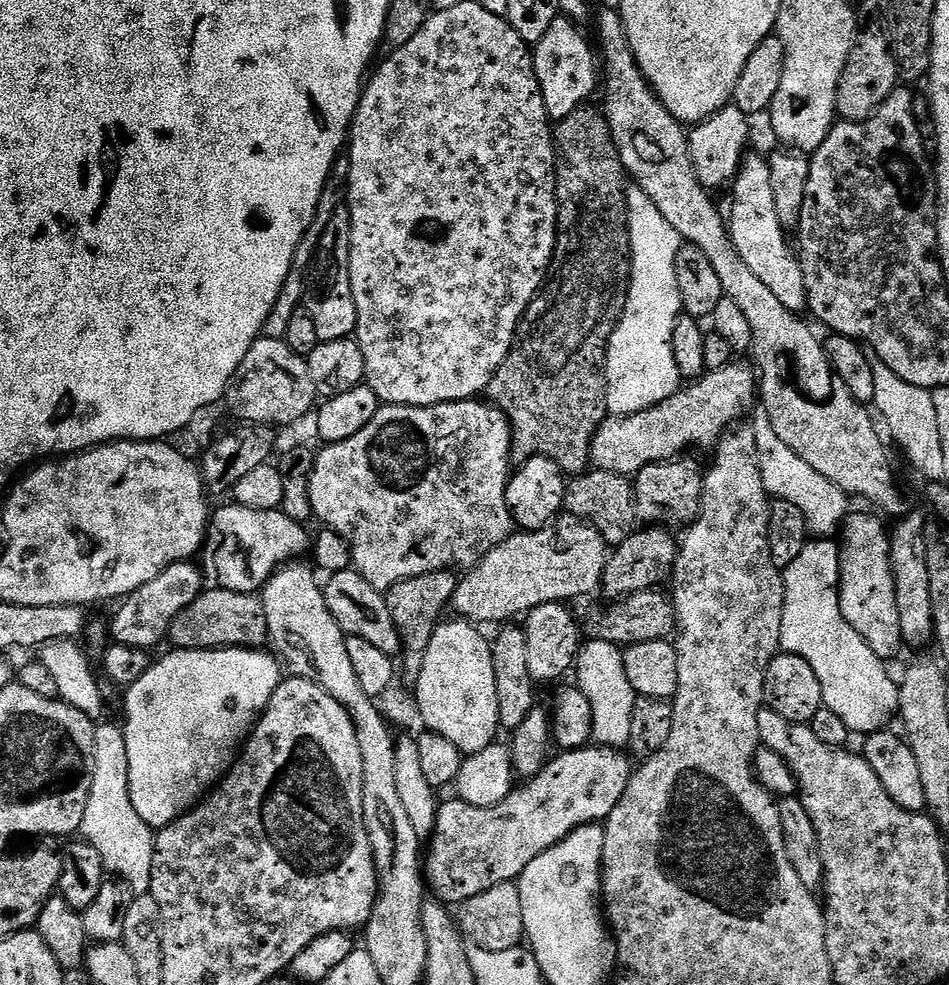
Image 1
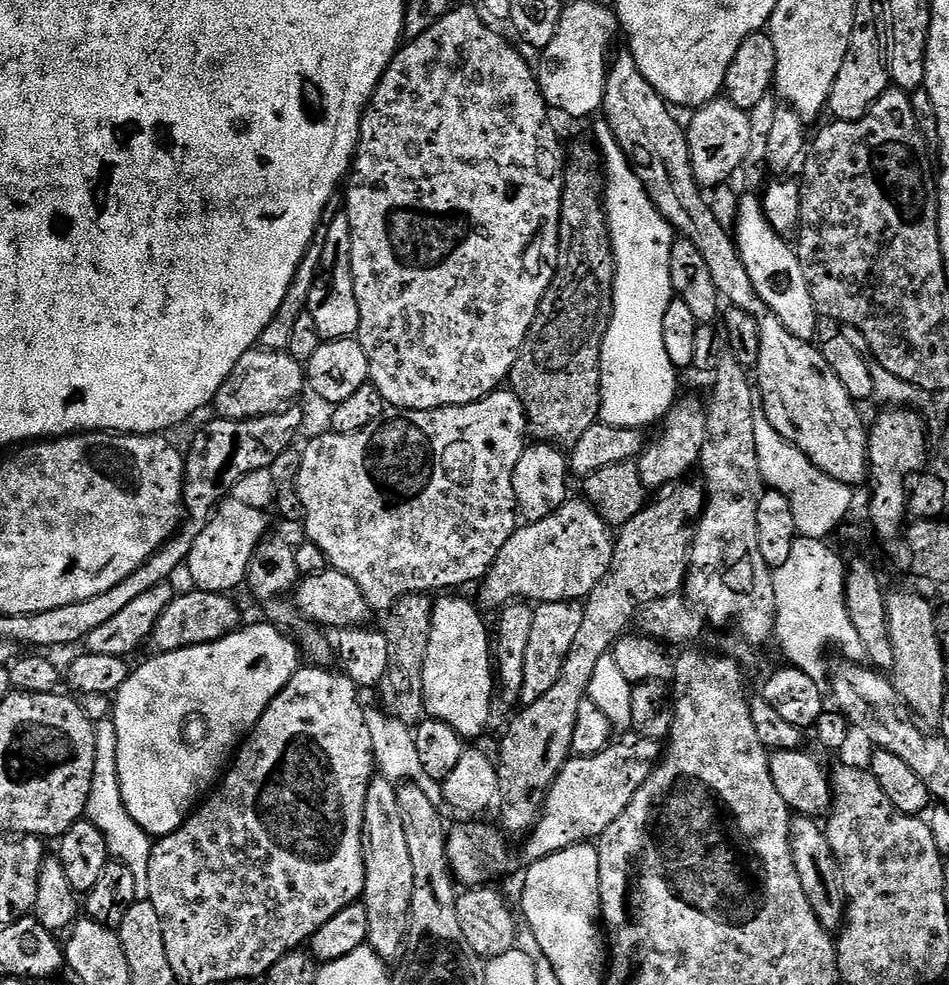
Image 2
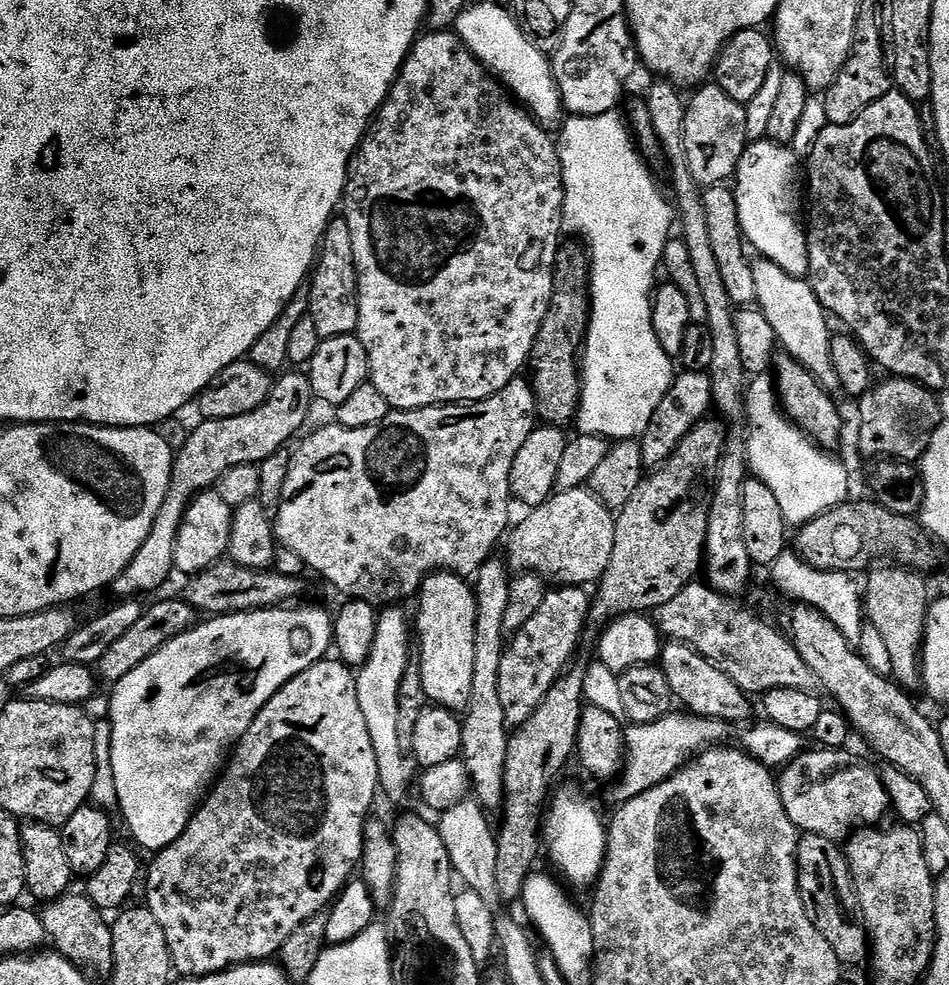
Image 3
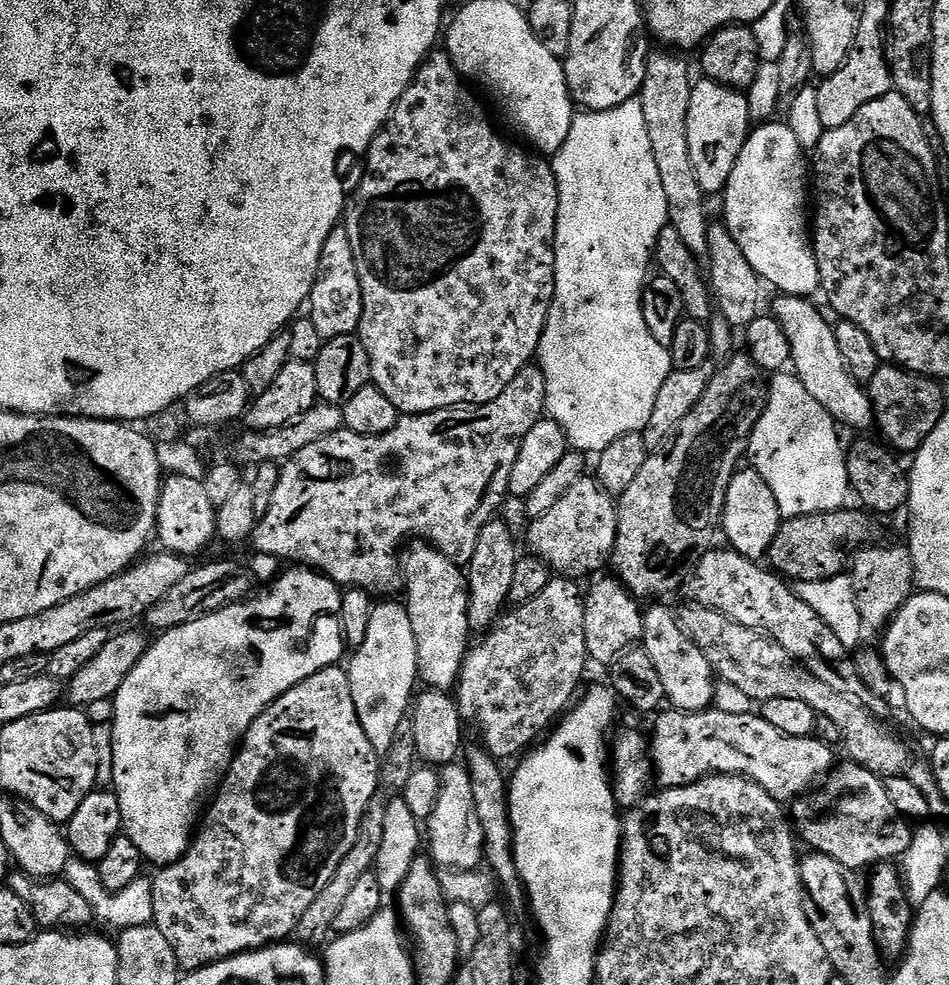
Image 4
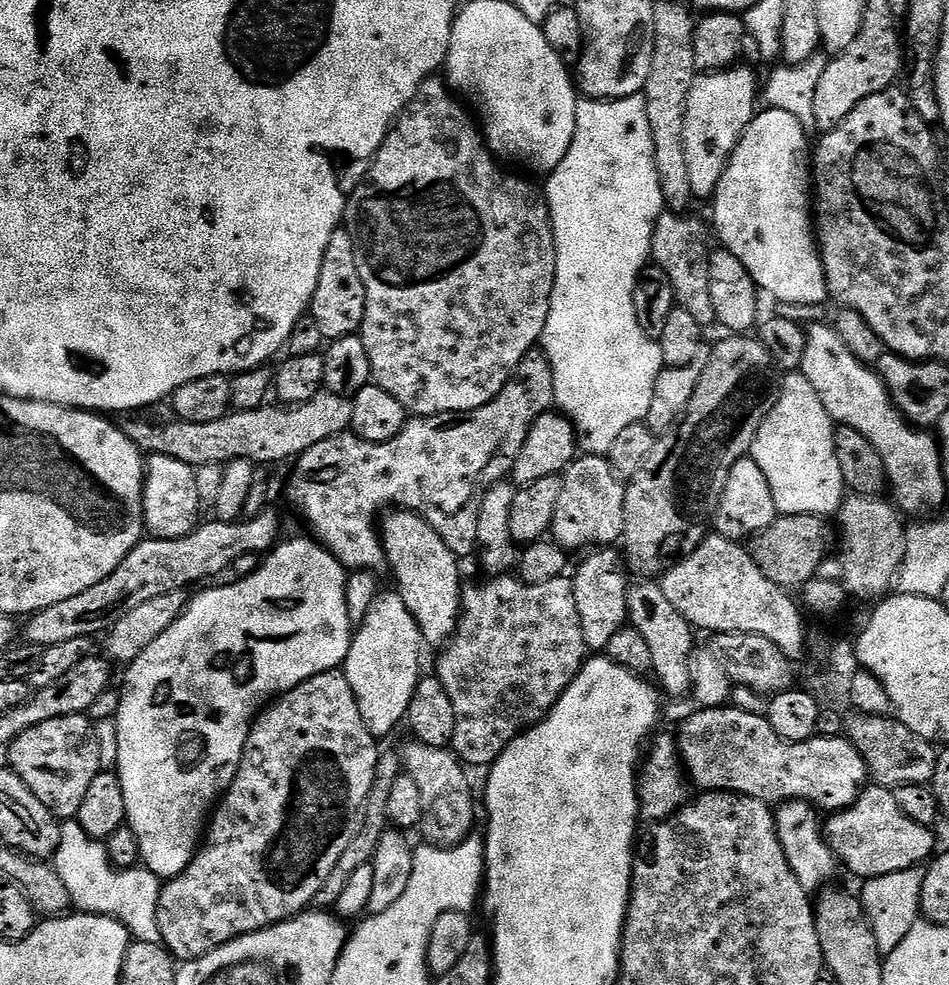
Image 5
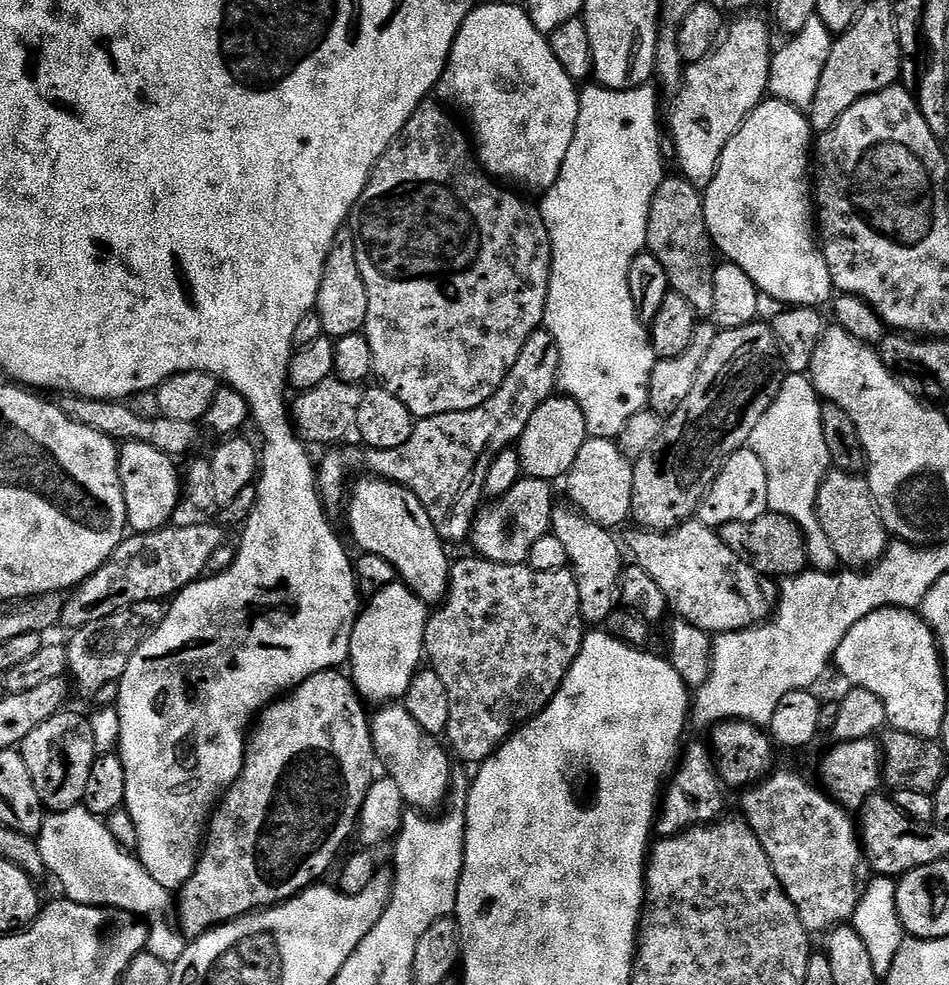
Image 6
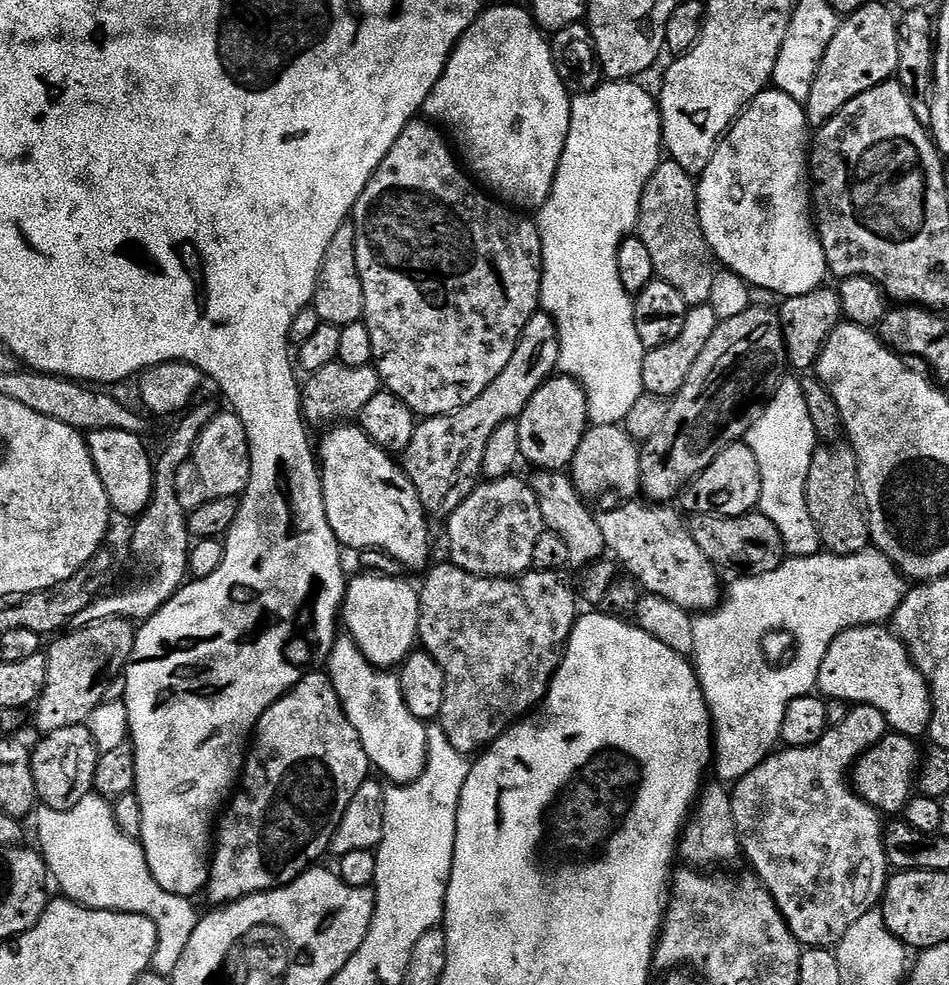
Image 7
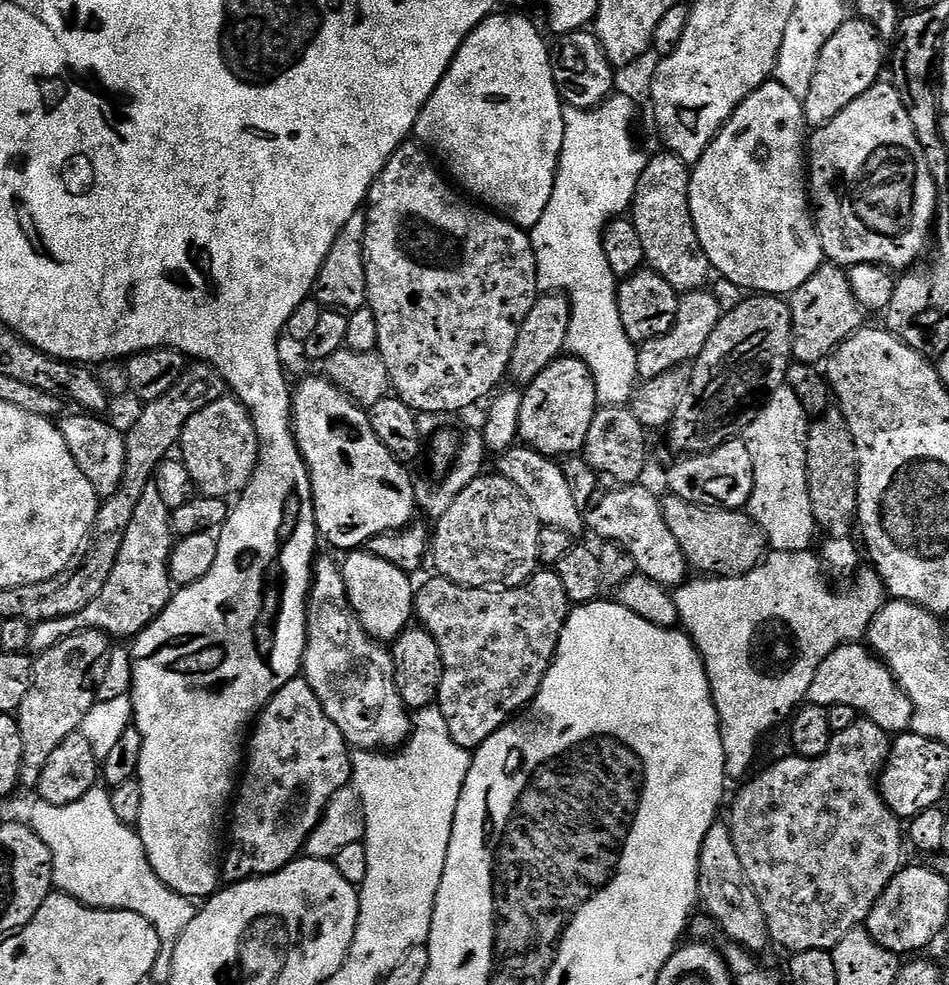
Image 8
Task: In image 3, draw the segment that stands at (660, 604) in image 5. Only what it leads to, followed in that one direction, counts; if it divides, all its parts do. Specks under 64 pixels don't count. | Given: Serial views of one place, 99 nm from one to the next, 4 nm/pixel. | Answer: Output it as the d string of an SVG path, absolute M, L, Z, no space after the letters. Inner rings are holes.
M668 642L660 649L658 666L666 674L666 682L670 682L670 690L677 701L685 704L687 711L693 716L706 716L709 720L747 721L752 712L749 697L722 670L718 670L706 658L689 648L686 644Z

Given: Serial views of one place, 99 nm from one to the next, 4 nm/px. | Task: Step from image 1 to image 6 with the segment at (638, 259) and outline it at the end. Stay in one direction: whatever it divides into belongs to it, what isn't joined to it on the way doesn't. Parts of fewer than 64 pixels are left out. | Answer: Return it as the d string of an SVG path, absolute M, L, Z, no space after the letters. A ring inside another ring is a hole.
M652 86L627 88L626 90L591 87L580 92L578 126L574 130L574 142L570 142L570 150L566 150L566 162L562 162L562 170L558 174L554 186L543 193L544 201L539 201L538 204L540 212L544 215L546 230L550 234L552 243L552 273L546 298L543 327L552 335L558 346L560 355L559 391L574 402L578 402L578 406L582 406L582 414L586 414L589 437L597 436L610 440L619 437L622 426L626 426L626 422L630 422L630 418L634 418L634 414L648 408L650 374L654 370L658 357L652 348L650 332L645 321L636 315L628 275L630 274L630 262L634 262L638 253L645 251L648 247L650 202L654 202L654 194L658 190L658 186L666 179L666 171L664 172L664 156L660 153L660 108L656 105L657 89Z

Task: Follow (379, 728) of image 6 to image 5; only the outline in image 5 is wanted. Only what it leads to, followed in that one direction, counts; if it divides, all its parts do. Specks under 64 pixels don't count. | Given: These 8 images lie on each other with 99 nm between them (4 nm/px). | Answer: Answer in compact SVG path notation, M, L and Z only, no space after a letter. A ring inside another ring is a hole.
M411 742L402 748L402 768L414 778L422 798L422 814L418 825L424 831L423 839L437 848L452 848L460 844L473 831L472 819L476 808L472 805L472 788L468 785L465 765L448 748L435 748L429 744Z

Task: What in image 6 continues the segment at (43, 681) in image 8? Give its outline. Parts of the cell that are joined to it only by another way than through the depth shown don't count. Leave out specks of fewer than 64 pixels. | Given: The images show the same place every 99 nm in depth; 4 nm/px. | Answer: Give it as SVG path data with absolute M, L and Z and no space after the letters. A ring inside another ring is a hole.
M147 600L118 610L118 614L110 614L110 618L101 618L99 622L90 622L90 626L75 629L69 635L72 637L66 640L68 672L74 684L76 679L76 684L82 691L95 694L107 683L118 682L130 658L138 650L142 637L162 622L165 611L165 605L161 601Z

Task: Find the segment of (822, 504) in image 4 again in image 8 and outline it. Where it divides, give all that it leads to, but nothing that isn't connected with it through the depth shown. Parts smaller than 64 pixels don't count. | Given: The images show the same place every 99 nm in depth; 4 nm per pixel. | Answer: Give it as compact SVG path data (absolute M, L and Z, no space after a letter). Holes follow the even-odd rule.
M788 387L778 389L768 398L764 409L754 418L754 422L748 427L746 439L750 458L754 462L754 490L748 499L747 515L768 537L768 546L774 552L806 552L813 547L812 539L818 533L818 525L814 518L814 510L810 506L810 490L808 489L808 467L806 458L806 442L808 441L808 429L810 417L804 411L802 402L794 394L794 390Z

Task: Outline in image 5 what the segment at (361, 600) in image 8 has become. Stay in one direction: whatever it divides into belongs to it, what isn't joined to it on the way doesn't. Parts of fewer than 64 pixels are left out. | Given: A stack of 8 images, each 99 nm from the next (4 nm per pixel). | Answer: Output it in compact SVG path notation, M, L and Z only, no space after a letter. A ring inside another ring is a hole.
M385 591L377 596L374 606L366 614L364 623L355 629L352 645L342 665L344 676L350 682L350 690L354 690L354 698L358 702L358 710L362 710L362 718L373 736L383 738L395 730L407 717L410 698L414 694L416 684L422 679L420 672L420 648L422 637L416 619L410 614L406 602L395 591Z

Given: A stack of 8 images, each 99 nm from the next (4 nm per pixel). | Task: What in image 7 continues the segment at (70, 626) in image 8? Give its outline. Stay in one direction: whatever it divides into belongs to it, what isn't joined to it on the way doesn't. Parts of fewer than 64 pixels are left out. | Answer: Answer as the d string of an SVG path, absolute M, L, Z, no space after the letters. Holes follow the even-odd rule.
M197 403L191 410L185 411L179 417L180 425L176 433L164 444L164 449L154 460L156 469L154 490L146 510L141 512L135 521L136 529L132 532L132 552L136 560L144 564L144 576L148 580L136 580L125 586L121 592L109 591L101 595L82 614L78 614L74 624L77 628L85 628L106 618L122 618L133 622L149 620L179 588L183 588L189 579L188 553L190 551L190 537L188 535L188 513L182 510L178 503L178 490L174 482L178 478L178 470L189 463L192 452L196 449L198 438L202 430L206 430L208 423L218 415L218 408L212 404ZM197 407L197 408L196 408ZM196 408L196 409L195 409ZM193 411L193 412L192 412ZM112 592L112 593L111 593ZM109 595L109 596L108 596Z

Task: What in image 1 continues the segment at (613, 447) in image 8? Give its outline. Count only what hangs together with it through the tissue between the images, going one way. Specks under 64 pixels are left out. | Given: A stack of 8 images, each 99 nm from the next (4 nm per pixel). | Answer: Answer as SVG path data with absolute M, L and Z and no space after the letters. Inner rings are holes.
M561 515L552 521L546 528L539 528L537 532L521 531L513 534L507 540L503 540L498 547L490 550L490 554L482 557L479 564L467 573L468 576L456 585L456 593L452 599L450 608L457 617L477 625L496 624L503 625L512 622L515 616L523 617L533 608L543 604L558 604L561 602L573 602L579 596L588 596L592 591L601 587L604 579L604 567L608 565L610 546L584 520L577 516Z

